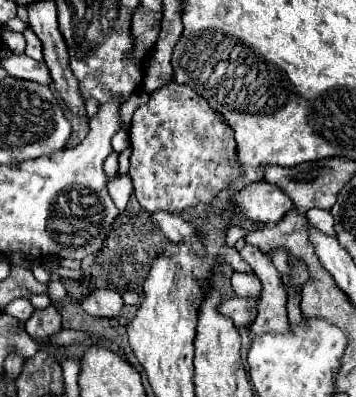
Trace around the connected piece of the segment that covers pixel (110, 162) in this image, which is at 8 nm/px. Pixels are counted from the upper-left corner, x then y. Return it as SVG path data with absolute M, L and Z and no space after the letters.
M111 152L107 158L105 158L105 166L103 166L103 172L107 176L107 180L115 178L117 176L117 170L119 170L119 162L117 162L117 154Z

